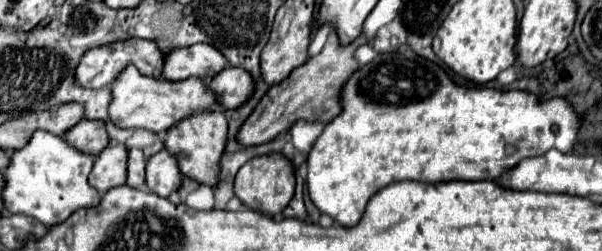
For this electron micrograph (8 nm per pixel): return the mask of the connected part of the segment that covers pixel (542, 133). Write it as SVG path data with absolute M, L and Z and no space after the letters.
M411 49L393 51L393 53L381 53L371 63L367 63L367 65L359 67L357 71L353 71L353 75L341 87L339 103L341 103L341 113L331 123L327 123L323 127L323 133L317 137L317 141L311 147L311 153L307 155L307 189L309 189L309 197L311 197L313 205L323 215L329 215L335 223L339 223L343 227L357 225L363 211L365 211L367 201L371 199L371 195L377 193L379 189L391 185L391 183L397 183L397 181L419 181L419 183L495 181L495 179L499 179L499 175L505 169L517 165L521 159L533 157L533 155L543 155L551 147L559 149L563 153L571 153L575 143L577 143L577 129L579 129L579 121L581 121L581 117L573 111L573 107L565 99L539 101L535 95L525 93L525 91L497 91L497 89L489 89L489 87L459 87L449 79L449 75L445 73L445 69L441 65L435 65L435 63L419 57Z

